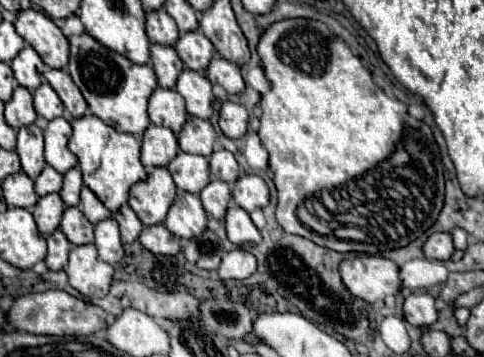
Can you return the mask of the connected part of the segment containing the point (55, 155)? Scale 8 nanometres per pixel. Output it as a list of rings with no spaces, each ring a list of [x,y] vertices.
[[[64,117],[52,119],[44,129],[44,157],[46,163],[52,165],[58,173],[66,173],[78,165],[78,157],[68,149],[68,139],[72,135],[72,125]]]

